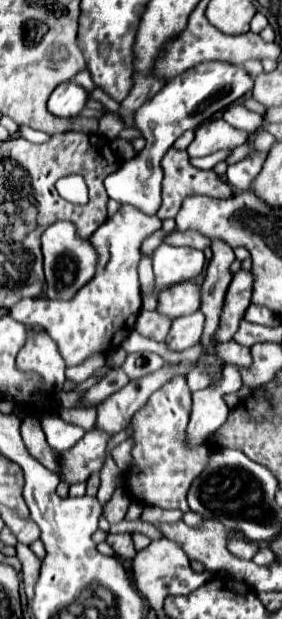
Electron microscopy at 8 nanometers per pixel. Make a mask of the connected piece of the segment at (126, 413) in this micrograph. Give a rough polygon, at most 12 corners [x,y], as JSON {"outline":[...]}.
{"outline":[[192,364],[128,382],[100,402],[96,430],[118,434],[158,386]]}

